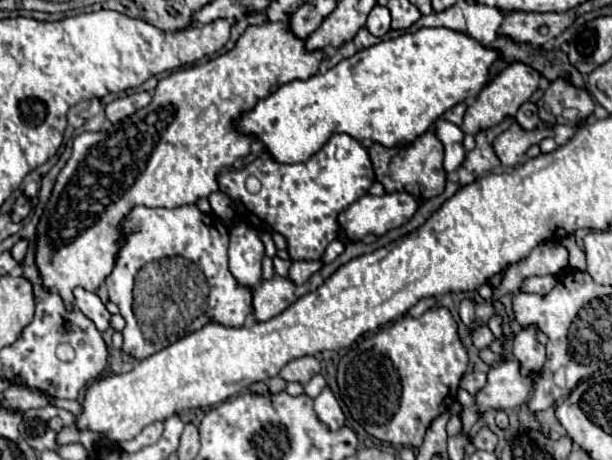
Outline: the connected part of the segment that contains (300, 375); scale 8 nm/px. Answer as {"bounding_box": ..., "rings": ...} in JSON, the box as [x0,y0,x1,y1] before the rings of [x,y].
{"bounding_box":[281,357,321,385],"rings":[[[299,357],[289,361],[283,369],[281,369],[281,377],[285,381],[297,381],[301,385],[305,385],[313,375],[321,373],[321,365],[315,357]]]}

